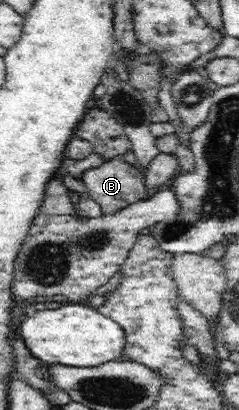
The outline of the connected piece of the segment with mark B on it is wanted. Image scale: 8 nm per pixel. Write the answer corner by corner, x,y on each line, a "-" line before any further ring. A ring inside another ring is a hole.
118,157
87,169
81,179
88,188
88,195
100,205
103,214
109,215
132,203
148,198
145,175
146,172
143,172
138,166
129,164
122,157

